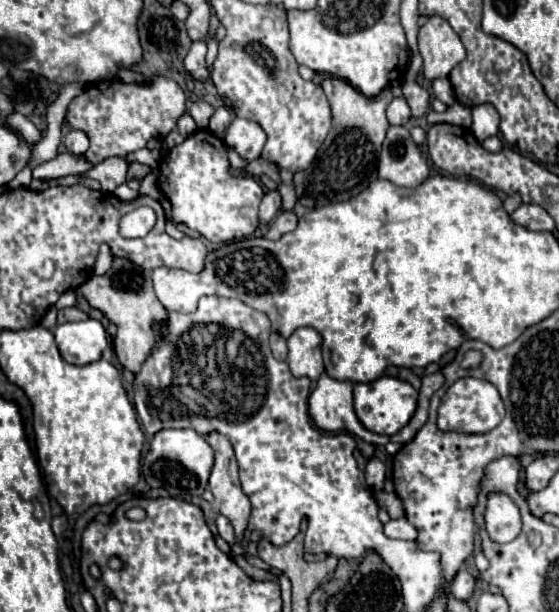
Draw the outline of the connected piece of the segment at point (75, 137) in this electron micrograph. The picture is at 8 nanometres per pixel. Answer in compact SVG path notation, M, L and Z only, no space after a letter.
M73 129L69 135L65 135L63 143L75 155L83 155L87 151L87 135L83 131L75 131Z

